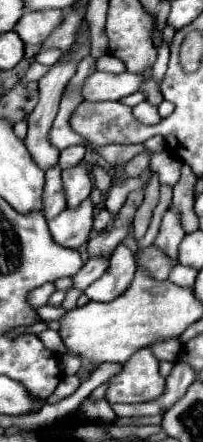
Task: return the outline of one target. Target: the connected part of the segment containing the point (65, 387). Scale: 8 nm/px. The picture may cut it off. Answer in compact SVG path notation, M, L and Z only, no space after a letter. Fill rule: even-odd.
M64 377L64 379L60 381L60 385L56 387L56 391L48 397L48 401L50 401L50 403L56 403L56 401L72 395L72 393L78 389L78 385L80 385L80 383L78 383L76 377Z

